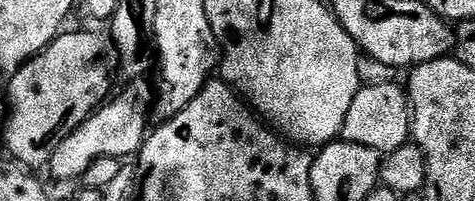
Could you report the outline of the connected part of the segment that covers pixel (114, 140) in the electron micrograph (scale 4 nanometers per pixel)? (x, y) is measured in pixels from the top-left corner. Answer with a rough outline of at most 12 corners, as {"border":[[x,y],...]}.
{"border":[[114,94],[55,148],[47,168],[77,179],[96,159],[140,152],[155,95]]}

